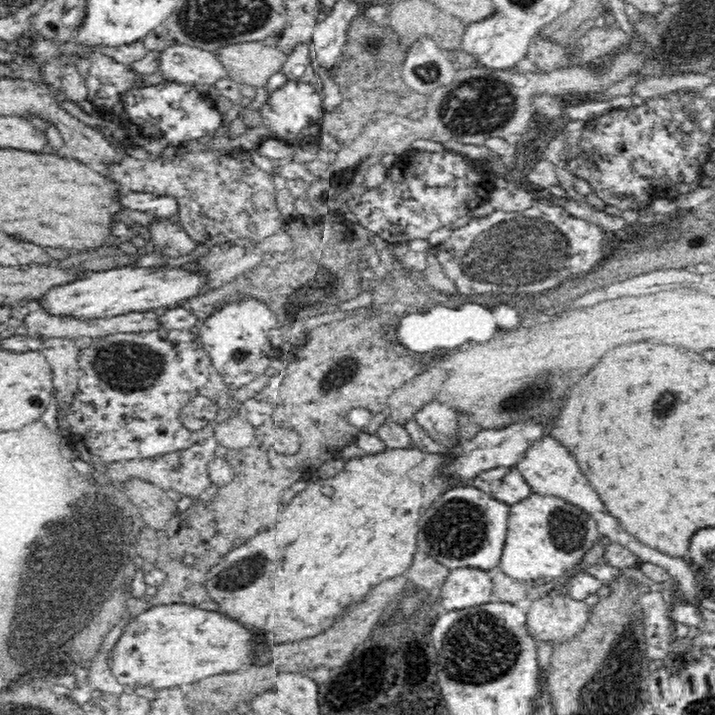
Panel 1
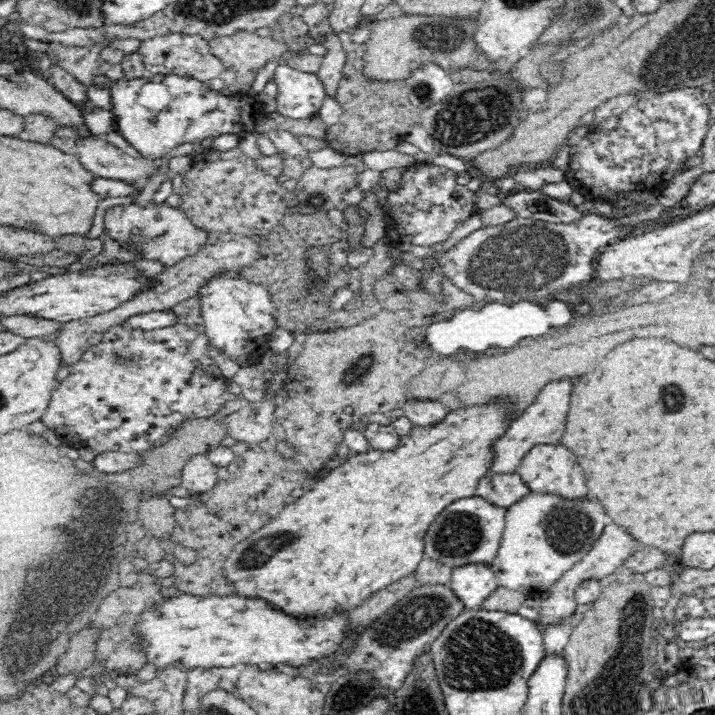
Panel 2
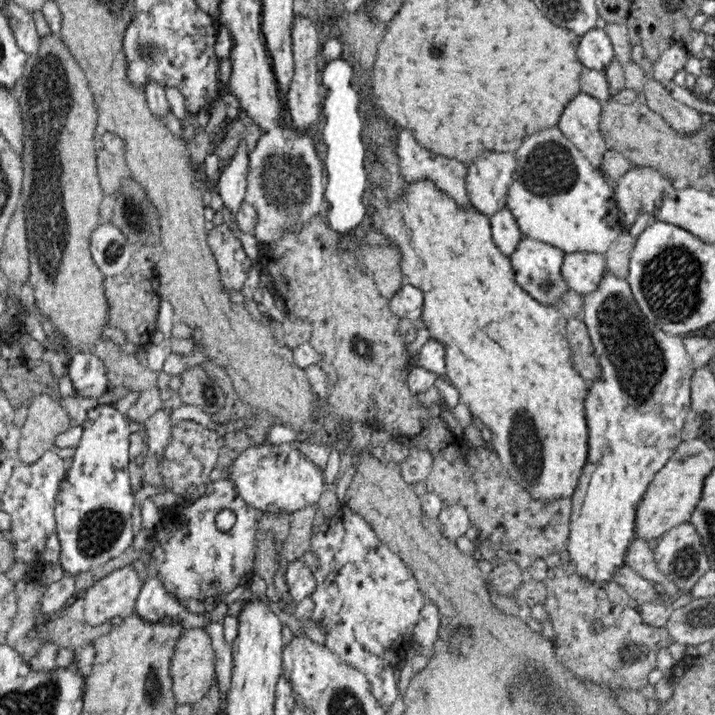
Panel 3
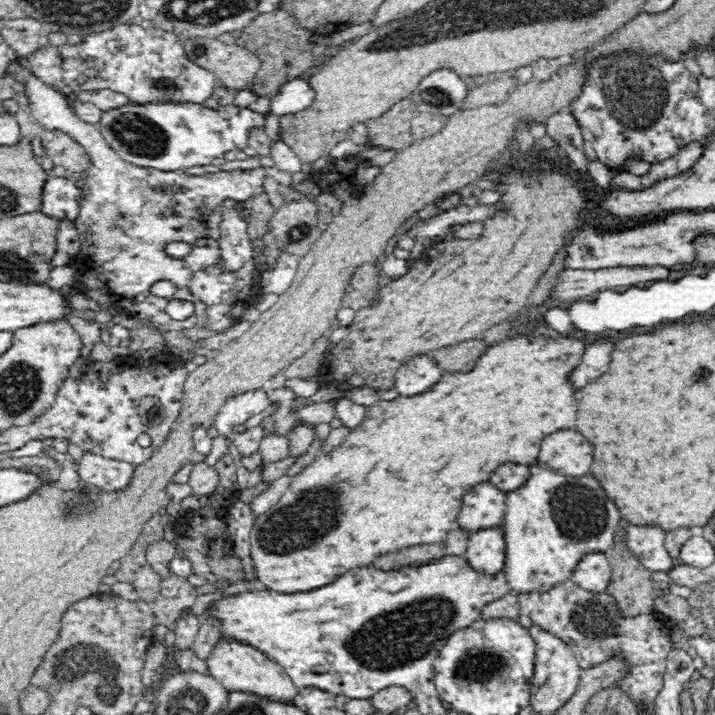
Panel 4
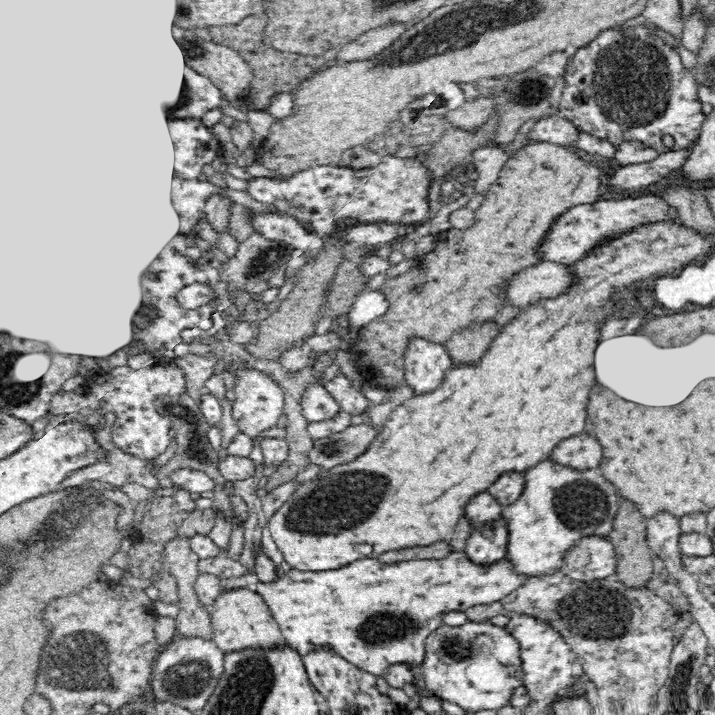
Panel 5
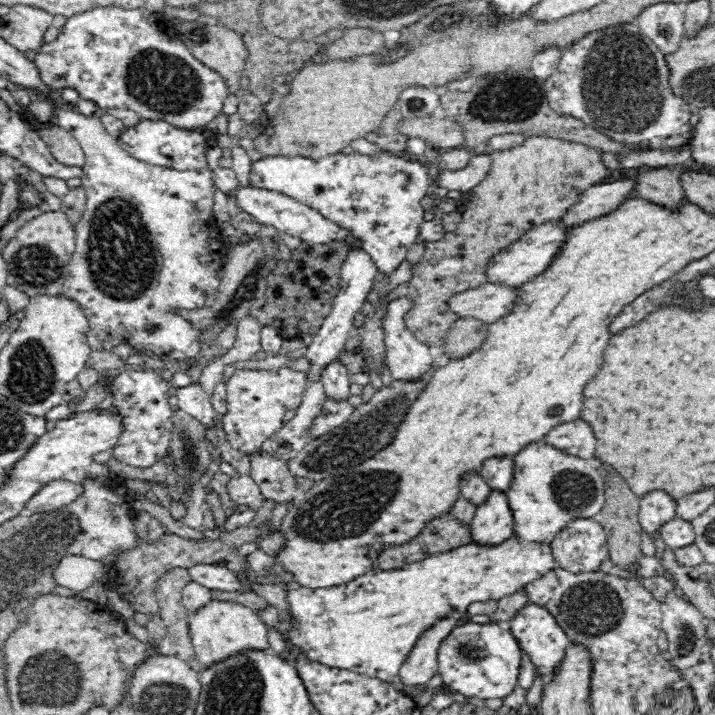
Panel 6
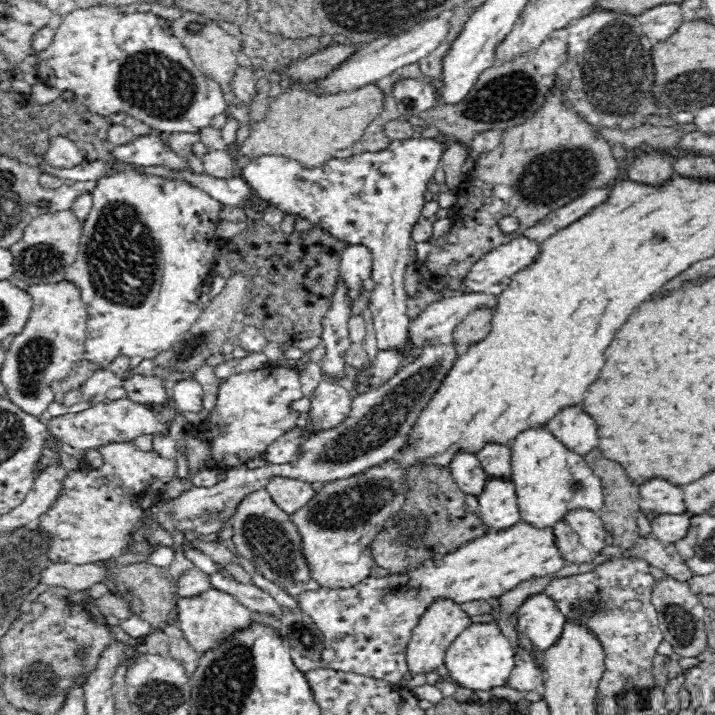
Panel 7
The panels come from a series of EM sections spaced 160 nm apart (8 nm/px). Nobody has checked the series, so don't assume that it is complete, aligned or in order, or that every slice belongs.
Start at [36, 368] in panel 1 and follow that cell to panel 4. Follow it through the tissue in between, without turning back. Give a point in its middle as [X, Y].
[20, 384]

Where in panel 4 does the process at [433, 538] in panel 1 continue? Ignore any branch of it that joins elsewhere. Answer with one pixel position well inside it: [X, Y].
[485, 508]

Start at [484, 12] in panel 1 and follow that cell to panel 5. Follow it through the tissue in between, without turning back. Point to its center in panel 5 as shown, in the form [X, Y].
[370, 44]

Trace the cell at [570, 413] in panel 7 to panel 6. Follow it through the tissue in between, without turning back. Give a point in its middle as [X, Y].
[576, 439]

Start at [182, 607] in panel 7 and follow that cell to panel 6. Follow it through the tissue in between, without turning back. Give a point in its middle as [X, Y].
[221, 630]

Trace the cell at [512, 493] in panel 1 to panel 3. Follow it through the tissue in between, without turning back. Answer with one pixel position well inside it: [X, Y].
[506, 231]

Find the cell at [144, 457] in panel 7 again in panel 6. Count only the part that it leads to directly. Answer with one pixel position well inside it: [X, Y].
[107, 524]

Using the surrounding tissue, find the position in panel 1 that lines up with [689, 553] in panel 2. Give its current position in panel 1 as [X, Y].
[689, 545]

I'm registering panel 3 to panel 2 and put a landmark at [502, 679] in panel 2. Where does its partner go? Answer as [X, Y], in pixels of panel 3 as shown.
[697, 262]

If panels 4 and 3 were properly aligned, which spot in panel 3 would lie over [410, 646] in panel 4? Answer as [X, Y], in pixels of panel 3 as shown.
[648, 351]

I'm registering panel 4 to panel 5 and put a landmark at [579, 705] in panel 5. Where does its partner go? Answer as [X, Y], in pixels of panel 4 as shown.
[581, 712]

